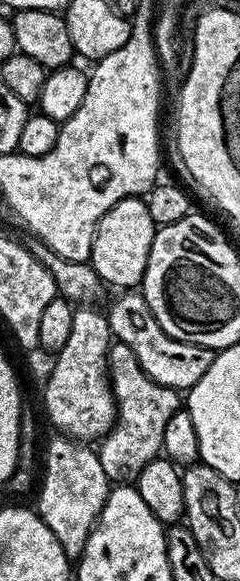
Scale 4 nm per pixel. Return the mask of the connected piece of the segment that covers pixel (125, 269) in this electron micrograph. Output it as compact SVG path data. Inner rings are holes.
M142 197L123 198L97 224L97 232L93 236L90 266L100 280L108 287L135 288L145 276L145 268L149 264L149 248L153 248L156 224L153 216L149 216L149 208Z

